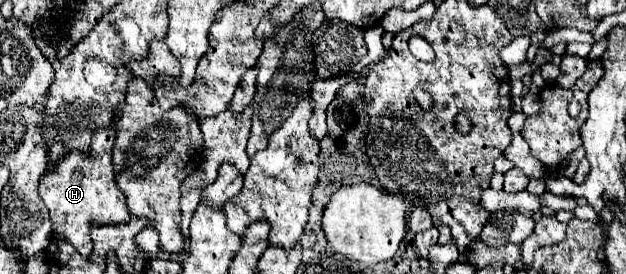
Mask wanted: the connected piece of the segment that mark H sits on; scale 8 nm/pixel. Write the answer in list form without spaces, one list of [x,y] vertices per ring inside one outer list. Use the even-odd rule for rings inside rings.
[[[114,119],[108,127],[96,129],[90,141],[90,153],[70,151],[64,155],[58,165],[40,179],[40,197],[50,209],[52,231],[60,239],[70,241],[80,255],[90,255],[92,239],[90,229],[92,225],[110,225],[110,223],[124,223],[130,219],[126,207],[126,195],[120,191],[116,183],[116,173],[112,169],[112,147],[116,139],[116,125]]]

